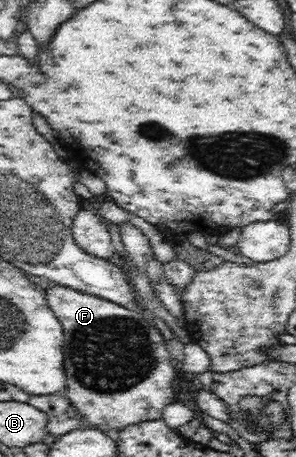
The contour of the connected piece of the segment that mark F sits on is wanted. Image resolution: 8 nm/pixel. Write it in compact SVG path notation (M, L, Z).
M64 285L49 286L45 292L45 299L64 328L68 388L63 393L70 399L74 409L82 415L82 420L90 422L90 427L106 433L108 430L121 431L137 422L163 418L165 406L177 400L174 378L179 369L166 349L165 338L155 324L144 317L141 310L128 309L105 298Z

